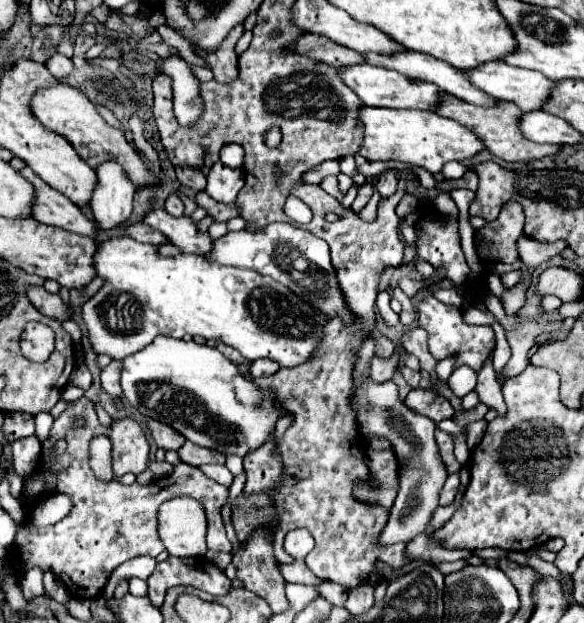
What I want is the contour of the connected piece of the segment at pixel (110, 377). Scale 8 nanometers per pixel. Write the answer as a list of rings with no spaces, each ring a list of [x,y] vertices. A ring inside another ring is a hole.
[[[111,362],[109,366],[105,366],[101,370],[101,384],[103,384],[103,390],[113,398],[113,400],[119,400],[121,398],[121,386],[119,386],[119,372],[117,368],[121,368],[121,362]]]

